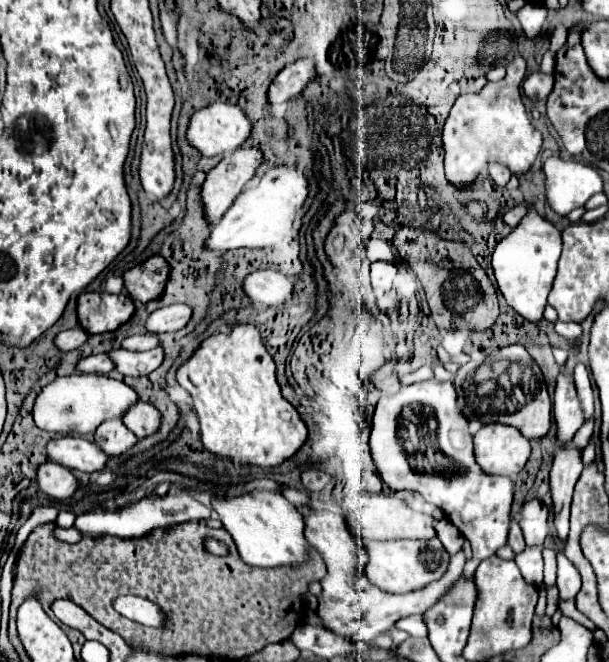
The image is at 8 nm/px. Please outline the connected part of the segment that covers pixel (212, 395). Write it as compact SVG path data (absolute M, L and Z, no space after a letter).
M232 325L230 333L210 335L200 343L194 355L178 369L178 383L192 395L194 411L200 421L200 437L210 453L228 457L236 463L252 463L260 467L272 467L290 459L306 441L306 425L298 411L282 397L280 385L274 377L274 359L262 343L262 335L256 325Z

